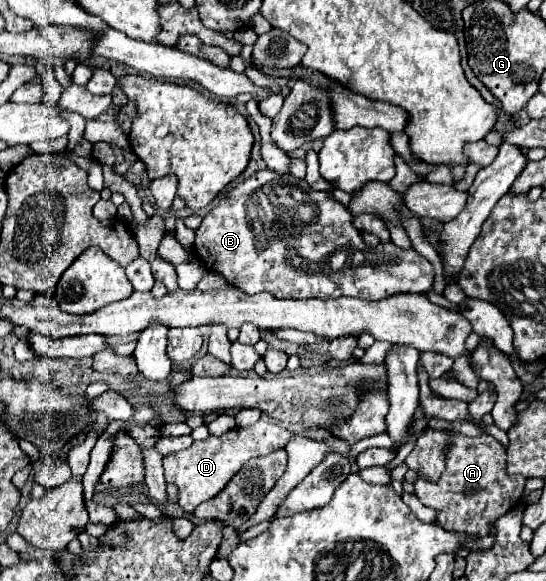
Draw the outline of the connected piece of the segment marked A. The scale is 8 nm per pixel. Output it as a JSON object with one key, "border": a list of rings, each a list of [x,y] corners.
{"border":[[[456,434],[448,440],[448,446],[450,448],[446,452],[446,468],[440,480],[430,482],[424,476],[418,476],[414,482],[414,492],[422,504],[436,510],[438,526],[446,528],[448,532],[468,534],[476,538],[474,544],[464,546],[466,550],[490,550],[494,546],[494,536],[490,536],[490,528],[502,514],[518,504],[527,478],[521,474],[506,474],[506,448],[488,434],[480,434],[474,438]]]}

